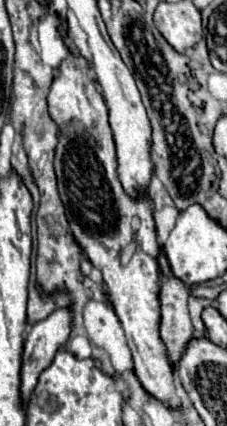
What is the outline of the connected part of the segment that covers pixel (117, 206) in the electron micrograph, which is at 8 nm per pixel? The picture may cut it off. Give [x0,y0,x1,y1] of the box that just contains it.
[48,16,182,408]

